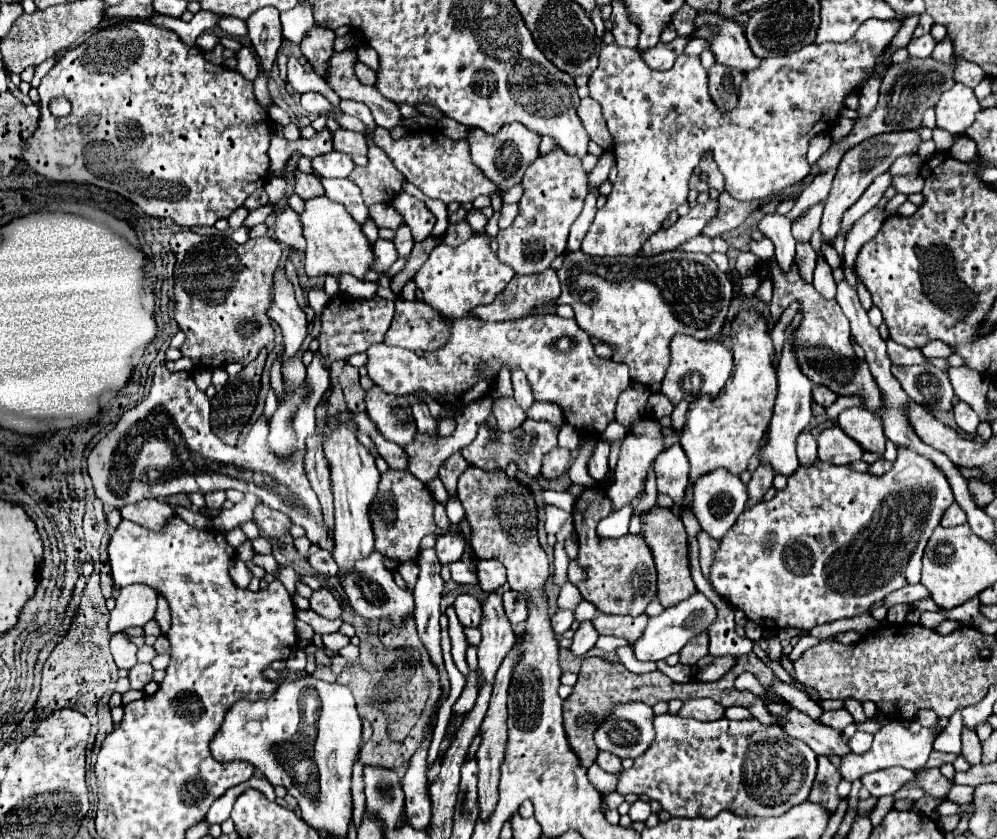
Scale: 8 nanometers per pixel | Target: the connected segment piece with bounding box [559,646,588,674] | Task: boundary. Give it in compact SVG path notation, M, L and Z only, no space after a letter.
M559 646L559 664L563 672L578 674L585 658L588 658L587 654L584 657L577 658L573 656L569 648L562 648Z

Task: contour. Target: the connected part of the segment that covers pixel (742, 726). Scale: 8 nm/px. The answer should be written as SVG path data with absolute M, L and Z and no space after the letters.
M659 714L653 720L655 740L649 752L643 752L633 768L623 770L617 792L619 794L645 794L657 800L665 812L677 818L713 818L723 810L729 810L741 818L781 816L789 808L807 800L817 770L817 754L797 738L781 732L777 724L761 724L759 720L733 722L727 718L715 722L699 722L681 718L675 714Z

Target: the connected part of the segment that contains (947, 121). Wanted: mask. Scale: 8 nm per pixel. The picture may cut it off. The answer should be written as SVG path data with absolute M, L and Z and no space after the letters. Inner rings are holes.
M955 84L951 90L941 94L941 100L935 106L937 128L951 134L963 134L973 124L975 114L981 110L971 88Z

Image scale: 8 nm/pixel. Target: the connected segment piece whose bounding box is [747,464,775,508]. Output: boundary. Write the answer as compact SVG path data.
M759 464L759 468L753 472L751 476L751 482L747 484L747 490L749 490L749 502L747 502L747 508L761 502L763 494L771 488L771 482L773 482L773 468L765 468L765 464Z

